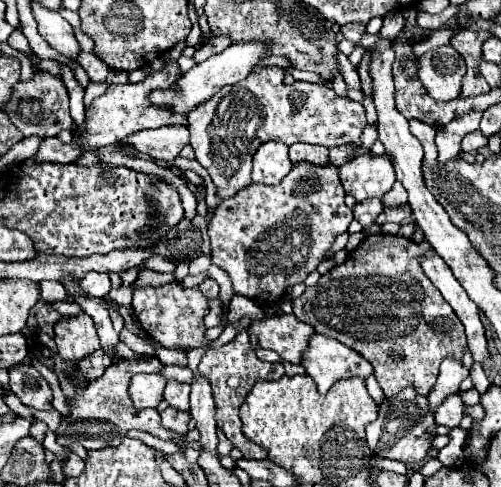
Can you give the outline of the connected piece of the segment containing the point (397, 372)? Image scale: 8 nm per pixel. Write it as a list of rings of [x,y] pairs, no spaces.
[[[370,234],[362,246],[348,254],[342,266],[332,268],[318,280],[318,286],[306,288],[300,298],[292,300],[294,314],[302,322],[356,350],[374,366],[386,398],[412,384],[416,394],[426,396],[438,378],[442,360],[462,360],[464,356],[466,334],[462,322],[422,274],[420,258],[426,250],[432,250],[428,242],[416,244],[402,236]]]

